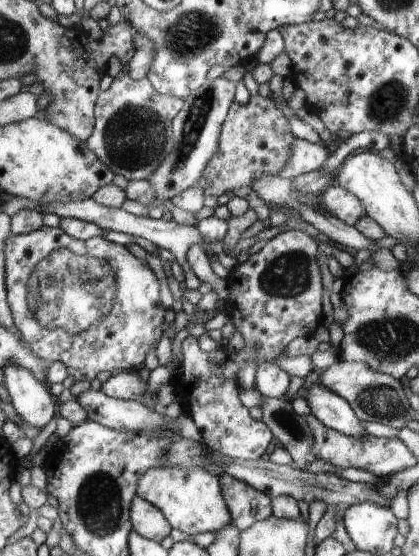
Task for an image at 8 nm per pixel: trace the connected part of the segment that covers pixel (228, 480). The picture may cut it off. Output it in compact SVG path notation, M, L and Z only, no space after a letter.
M230 475L219 477L226 507L229 507L232 525L238 530L246 530L258 521L273 516L271 497L254 487L236 481Z

